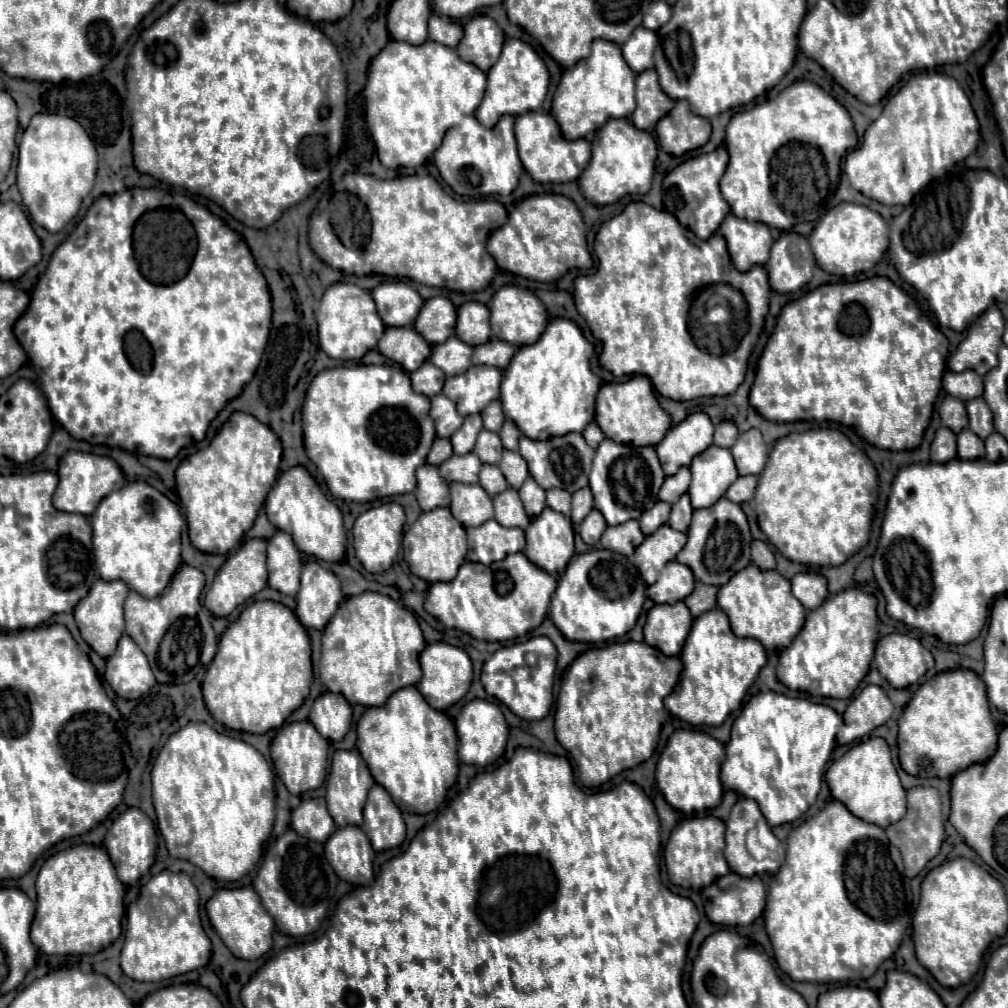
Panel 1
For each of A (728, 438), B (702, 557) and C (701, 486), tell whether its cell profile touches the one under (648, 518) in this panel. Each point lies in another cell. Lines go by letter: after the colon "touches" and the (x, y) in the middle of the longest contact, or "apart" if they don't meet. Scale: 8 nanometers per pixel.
A: apart
B: apart
C: apart

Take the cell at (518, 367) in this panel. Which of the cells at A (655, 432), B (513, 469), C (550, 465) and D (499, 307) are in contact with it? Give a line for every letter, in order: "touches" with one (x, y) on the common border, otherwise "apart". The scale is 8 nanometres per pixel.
A: touches (594, 408)
B: apart
C: touches (550, 436)
D: touches (538, 338)

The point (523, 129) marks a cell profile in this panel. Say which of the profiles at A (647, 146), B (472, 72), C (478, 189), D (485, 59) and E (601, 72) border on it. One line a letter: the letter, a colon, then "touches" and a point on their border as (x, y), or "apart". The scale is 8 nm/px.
A: touches (589, 160)
B: apart
C: touches (516, 144)
D: apart
E: touches (564, 133)

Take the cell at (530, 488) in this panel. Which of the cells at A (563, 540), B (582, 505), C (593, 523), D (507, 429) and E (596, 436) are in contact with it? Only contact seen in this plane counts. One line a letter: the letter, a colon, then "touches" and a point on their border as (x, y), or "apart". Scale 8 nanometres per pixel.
A: touches (539, 513)
B: apart
C: apart
D: apart
E: apart

